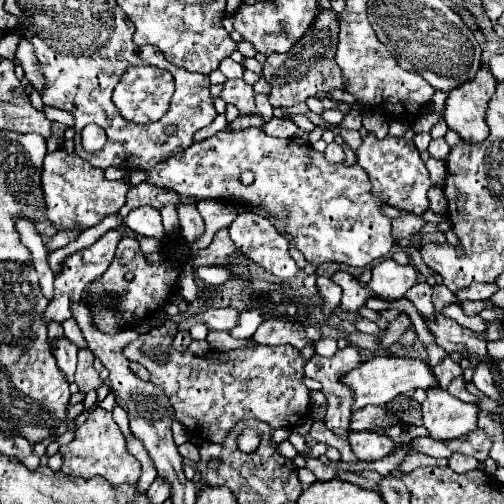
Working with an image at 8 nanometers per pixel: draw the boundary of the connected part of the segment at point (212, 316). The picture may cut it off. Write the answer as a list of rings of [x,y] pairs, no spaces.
[[[234,307],[208,308],[198,318],[210,328],[210,330],[230,330],[234,324],[238,324],[240,312]]]

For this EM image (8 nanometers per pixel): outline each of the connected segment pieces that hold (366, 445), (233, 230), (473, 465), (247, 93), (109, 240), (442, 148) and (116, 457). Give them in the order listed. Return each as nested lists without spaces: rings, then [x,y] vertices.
[[[350,432],[348,434],[352,452],[360,460],[380,460],[390,454],[394,448],[394,442],[388,436],[372,434],[372,432]]]
[[[242,212],[228,230],[238,248],[276,278],[288,280],[298,272],[296,262],[288,254],[288,240],[270,220],[252,212]]]
[[[452,454],[450,456],[450,464],[448,464],[454,472],[470,472],[470,470],[476,470],[480,468],[480,462],[472,456],[464,456],[464,454]]]
[[[226,80],[222,84],[222,98],[226,104],[234,104],[240,112],[240,116],[256,114],[256,104],[254,104],[254,90],[248,86],[244,80]]]
[[[108,230],[104,236],[100,236],[90,248],[84,248],[84,250],[78,250],[78,252],[74,252],[72,256],[68,256],[66,258],[66,262],[64,262],[64,270],[56,276],[56,282],[54,282],[54,298],[52,298],[52,302],[48,304],[48,308],[46,308],[46,322],[50,322],[50,320],[56,320],[56,322],[64,322],[64,320],[68,320],[70,316],[72,316],[72,312],[70,312],[70,302],[72,300],[82,300],[82,294],[84,294],[84,290],[86,290],[86,286],[94,280],[94,278],[98,278],[98,276],[102,276],[104,272],[106,272],[106,268],[110,266],[110,262],[112,262],[112,258],[114,258],[114,250],[116,250],[116,246],[118,246],[118,242],[122,240],[122,232],[118,232],[118,230]]]
[[[436,138],[436,140],[432,140],[430,142],[430,146],[428,146],[428,152],[430,152],[430,156],[432,158],[436,158],[436,160],[446,160],[446,156],[448,156],[448,152],[450,152],[450,146],[446,144],[446,140],[444,138]]]
[[[100,406],[88,416],[88,420],[82,426],[76,428],[74,440],[68,446],[60,448],[60,452],[64,456],[64,464],[62,464],[64,474],[82,476],[82,478],[92,478],[98,474],[114,486],[118,486],[122,482],[134,484],[140,478],[140,464],[134,456],[130,456],[126,452],[124,434],[120,432],[118,424],[112,420],[112,414],[102,410]]]

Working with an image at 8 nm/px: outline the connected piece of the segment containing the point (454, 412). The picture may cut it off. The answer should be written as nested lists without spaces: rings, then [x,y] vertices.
[[[432,388],[426,392],[428,398],[422,404],[424,428],[436,440],[462,438],[468,432],[476,430],[478,408],[466,404],[456,396],[450,396],[442,388]]]

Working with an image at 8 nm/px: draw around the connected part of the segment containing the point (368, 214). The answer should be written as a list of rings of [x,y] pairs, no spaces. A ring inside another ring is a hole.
[[[246,128],[240,132],[222,130],[216,136],[192,144],[188,150],[174,154],[172,158],[156,164],[148,170],[148,182],[156,186],[172,188],[184,196],[196,198],[218,198],[218,200],[238,200],[250,206],[262,206],[278,218],[278,228],[286,238],[292,240],[298,250],[304,254],[306,262],[312,266],[320,266],[324,262],[340,262],[354,268],[364,268],[374,260],[380,260],[392,252],[394,238],[390,236],[390,220],[380,212],[380,198],[370,192],[370,180],[358,164],[344,166],[344,164],[328,164],[322,152],[316,152],[312,146],[300,146],[294,140],[274,138],[260,128]],[[244,170],[252,170],[256,180],[252,186],[242,186],[240,174]]]

